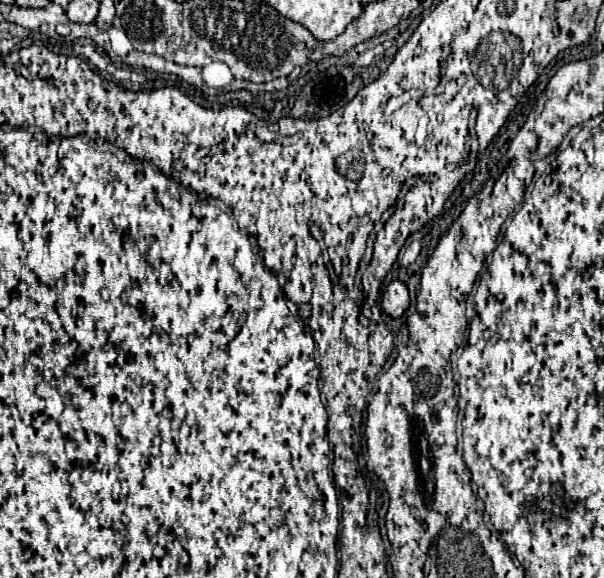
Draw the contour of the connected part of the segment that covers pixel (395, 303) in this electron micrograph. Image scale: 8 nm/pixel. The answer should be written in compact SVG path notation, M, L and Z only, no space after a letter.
M393 281L385 293L383 293L383 301L381 301L381 307L387 315L391 317L401 317L407 307L409 307L409 291L407 291L407 285L403 281Z

